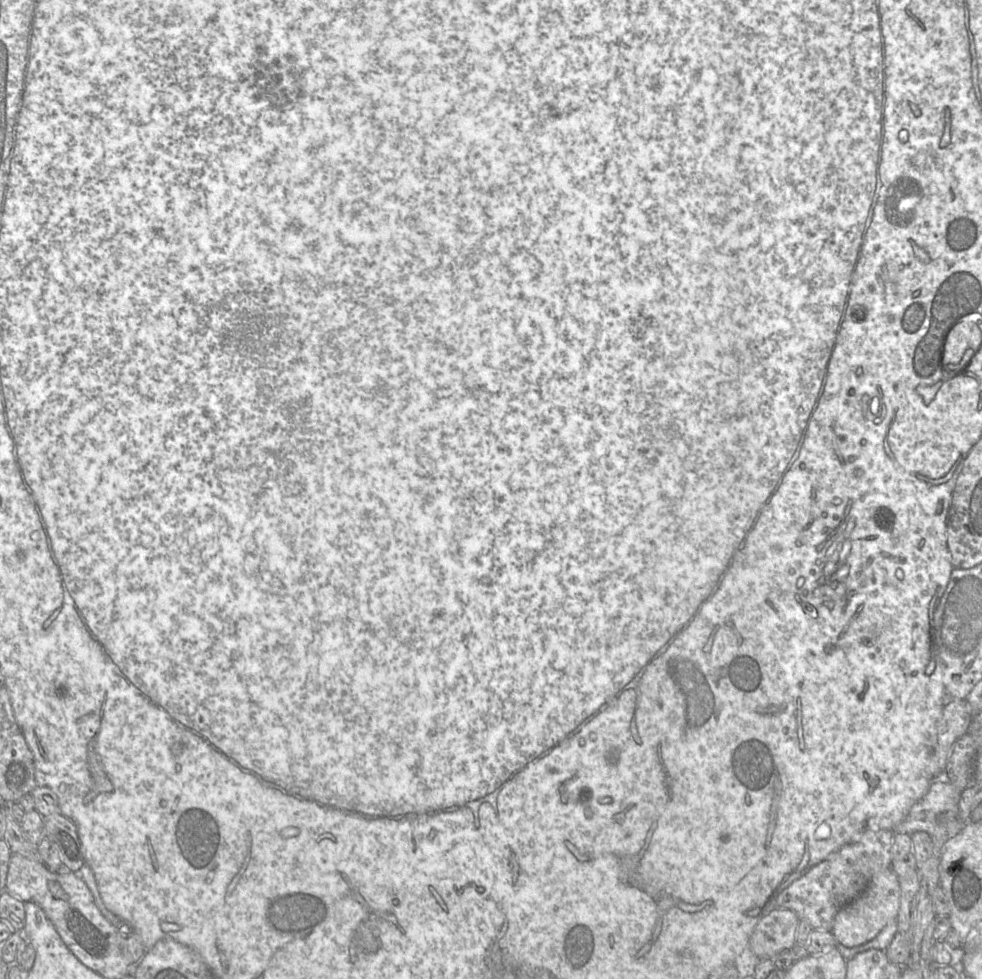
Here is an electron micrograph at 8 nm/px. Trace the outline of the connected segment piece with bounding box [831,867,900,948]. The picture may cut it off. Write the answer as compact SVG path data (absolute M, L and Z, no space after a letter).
M892 868L884 869L874 874L863 893L852 903L842 908L835 916L831 933L838 943L847 948L853 948L871 941L891 920L896 919L899 910L900 886L898 876Z

